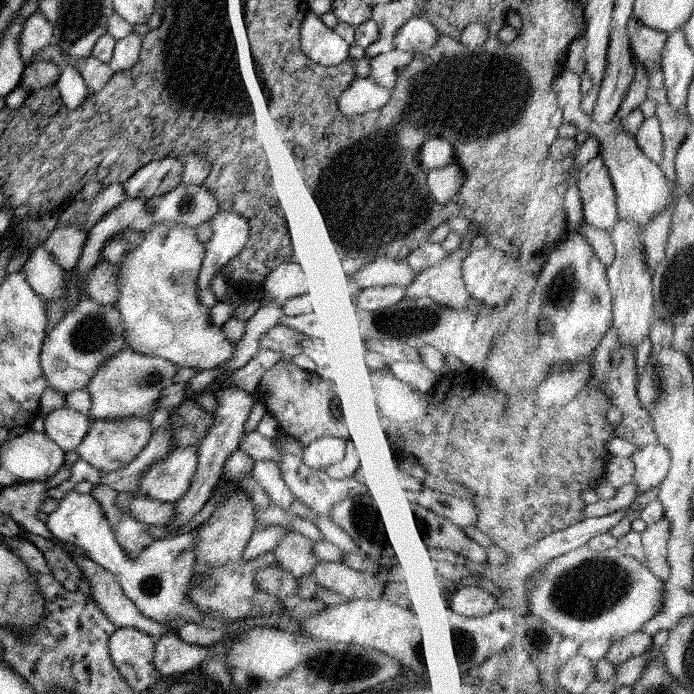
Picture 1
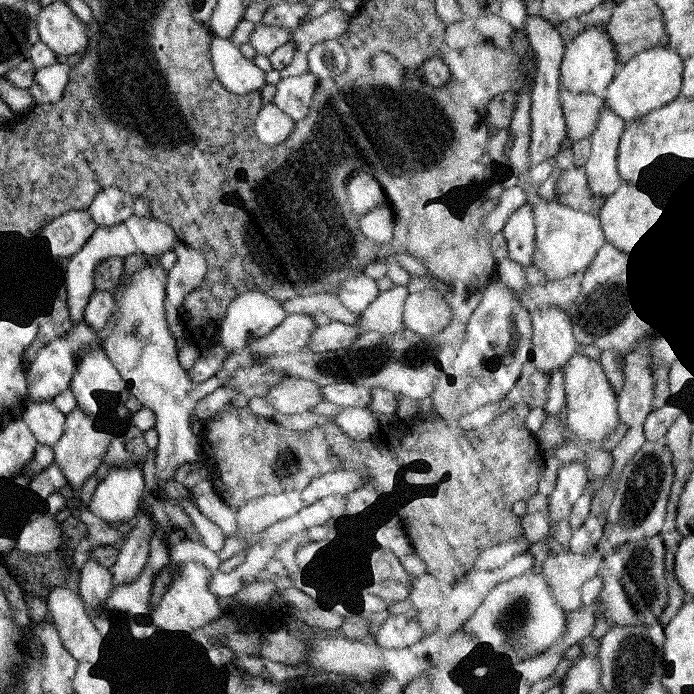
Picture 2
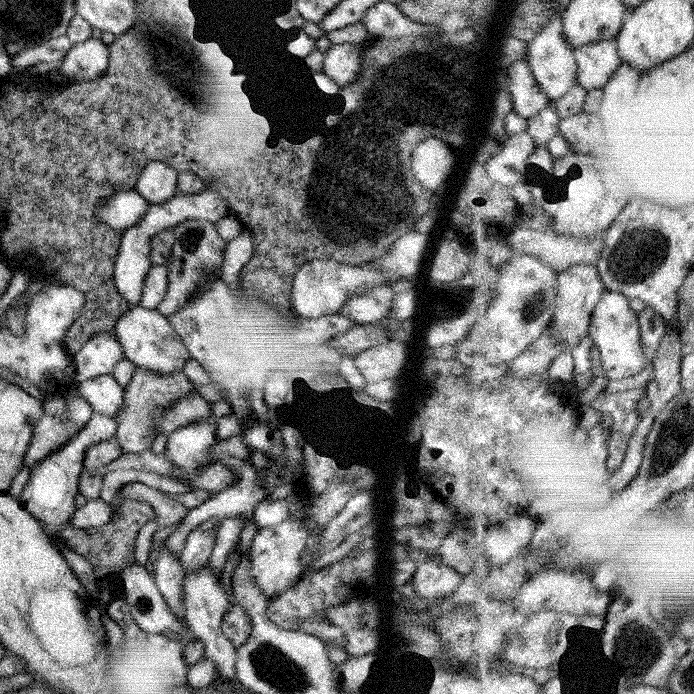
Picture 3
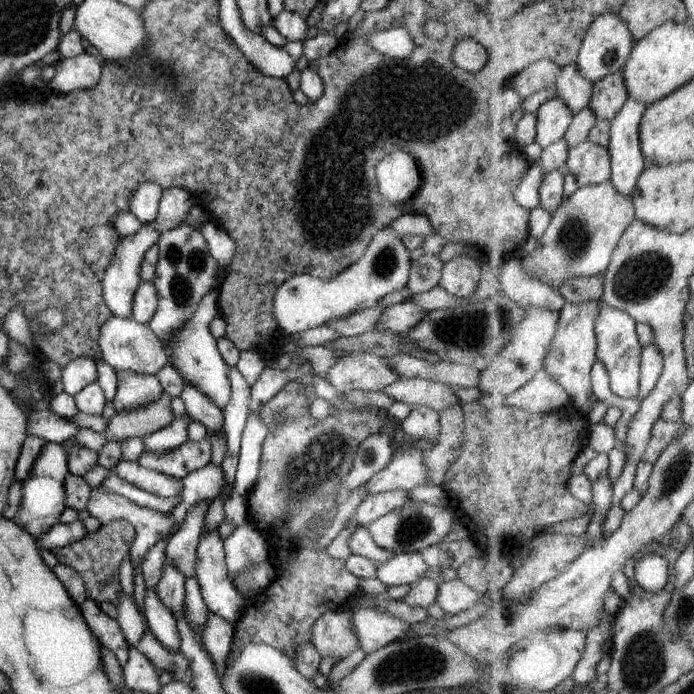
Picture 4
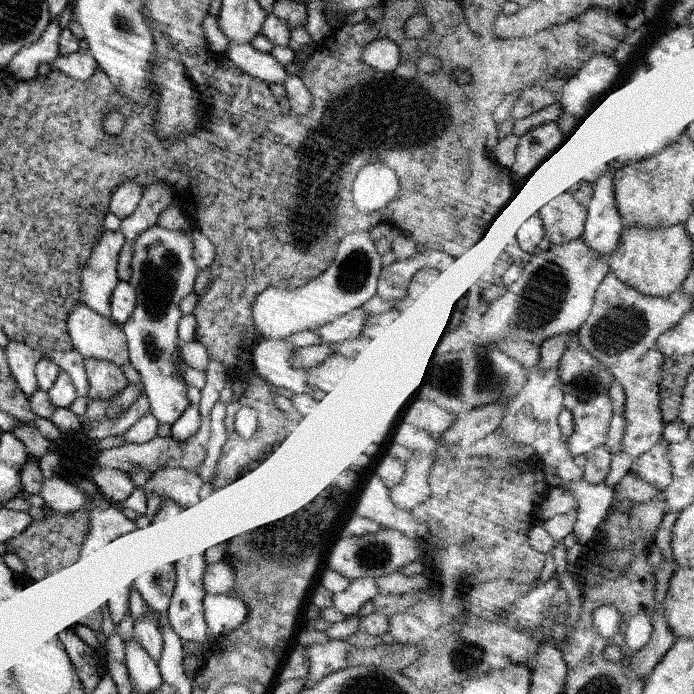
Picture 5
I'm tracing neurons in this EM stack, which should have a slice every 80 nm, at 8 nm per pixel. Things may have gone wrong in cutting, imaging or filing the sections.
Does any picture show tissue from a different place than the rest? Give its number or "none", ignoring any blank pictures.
none

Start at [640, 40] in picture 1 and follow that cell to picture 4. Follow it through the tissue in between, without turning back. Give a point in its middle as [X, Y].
[610, 95]

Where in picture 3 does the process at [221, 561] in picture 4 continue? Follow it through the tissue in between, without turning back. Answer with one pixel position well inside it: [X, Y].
[289, 667]

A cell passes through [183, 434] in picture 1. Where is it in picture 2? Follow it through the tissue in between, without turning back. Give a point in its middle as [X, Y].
[127, 449]

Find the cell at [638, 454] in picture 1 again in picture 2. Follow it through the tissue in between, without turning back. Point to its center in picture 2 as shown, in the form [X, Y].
[574, 478]

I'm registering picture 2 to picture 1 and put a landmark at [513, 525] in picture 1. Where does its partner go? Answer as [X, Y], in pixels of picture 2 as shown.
[445, 549]

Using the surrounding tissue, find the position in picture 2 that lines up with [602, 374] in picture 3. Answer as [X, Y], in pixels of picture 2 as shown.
[569, 431]

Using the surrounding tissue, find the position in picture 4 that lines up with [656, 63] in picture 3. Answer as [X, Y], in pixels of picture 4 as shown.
[665, 85]

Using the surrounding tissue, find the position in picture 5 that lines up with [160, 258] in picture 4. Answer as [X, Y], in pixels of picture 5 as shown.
[133, 253]

